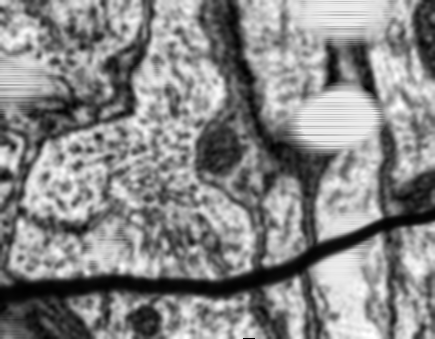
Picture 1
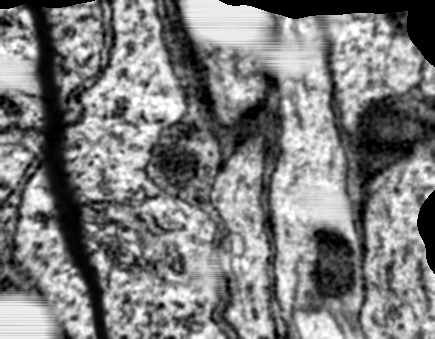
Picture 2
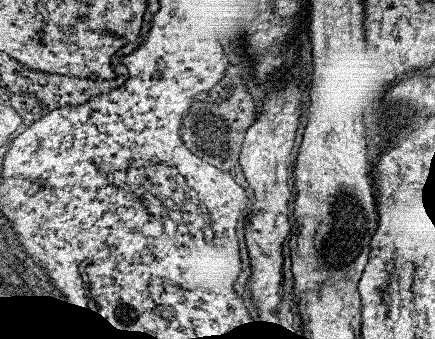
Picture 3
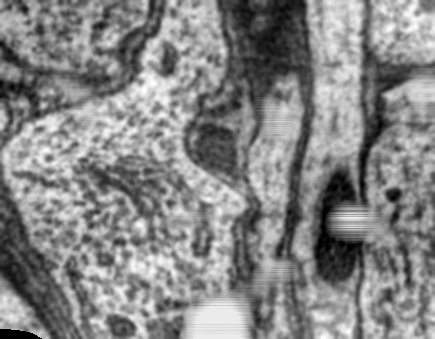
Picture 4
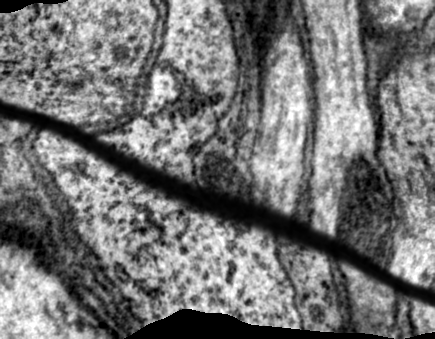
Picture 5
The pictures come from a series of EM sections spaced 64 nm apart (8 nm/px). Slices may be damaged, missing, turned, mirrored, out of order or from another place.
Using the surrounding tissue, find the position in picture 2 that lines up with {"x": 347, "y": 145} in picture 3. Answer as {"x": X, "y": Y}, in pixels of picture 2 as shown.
{"x": 327, "y": 171}

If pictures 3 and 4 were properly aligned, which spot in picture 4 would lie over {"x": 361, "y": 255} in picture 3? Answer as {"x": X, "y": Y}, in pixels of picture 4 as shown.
{"x": 355, "y": 261}

